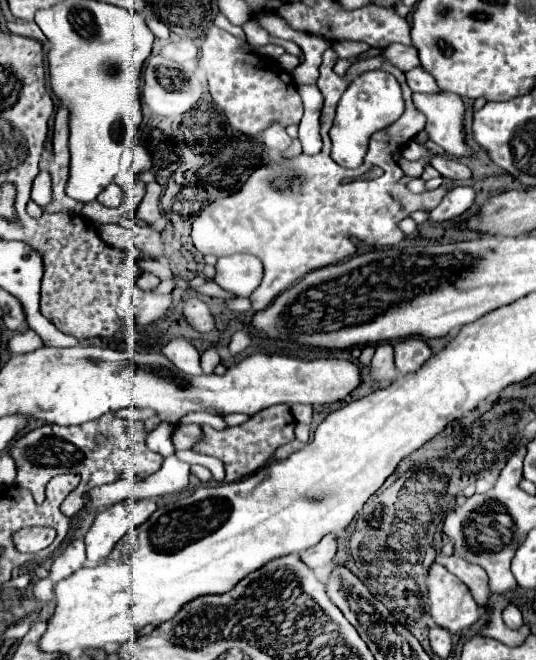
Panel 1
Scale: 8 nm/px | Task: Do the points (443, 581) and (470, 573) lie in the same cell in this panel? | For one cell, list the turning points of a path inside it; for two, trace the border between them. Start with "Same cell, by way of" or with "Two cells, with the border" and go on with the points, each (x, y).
Two cells, with the border (435, 563), (447, 568), (451, 574), (457, 576), (463, 584), (466, 584), (475, 602), (477, 602), (481, 609)

